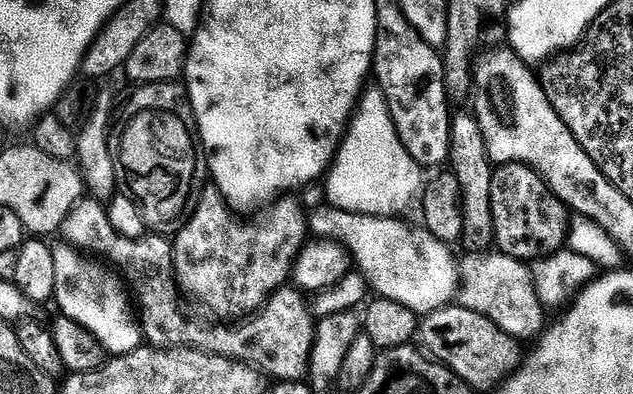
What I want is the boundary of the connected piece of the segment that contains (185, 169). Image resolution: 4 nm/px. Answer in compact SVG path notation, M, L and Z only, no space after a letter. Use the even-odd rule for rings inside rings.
M180 82L150 83L136 88L121 115L121 140L115 143L115 159L119 164L128 194L136 199L146 224L157 233L176 233L195 213L199 197L207 186L207 167L203 162L203 144L197 131L197 118L186 88Z

